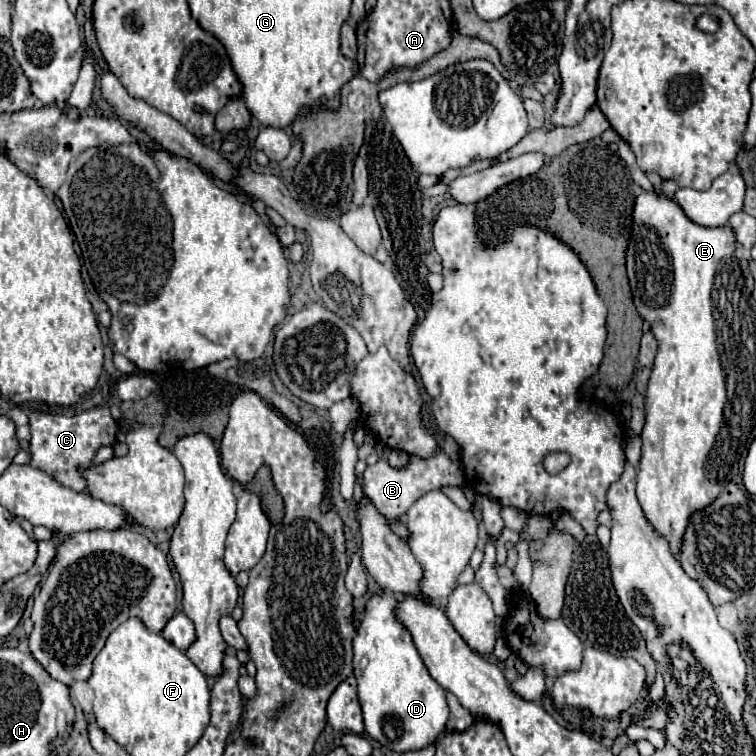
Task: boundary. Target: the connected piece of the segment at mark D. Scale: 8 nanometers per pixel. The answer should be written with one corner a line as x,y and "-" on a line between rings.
374,595
366,605
366,615
362,625
358,627
358,635
354,639
354,677
358,681
358,699
364,713
366,733
396,753
408,753
416,749
424,749
440,739
448,721
448,705
444,689
430,677
426,665
422,663
408,629
396,621
394,609
398,599
394,595

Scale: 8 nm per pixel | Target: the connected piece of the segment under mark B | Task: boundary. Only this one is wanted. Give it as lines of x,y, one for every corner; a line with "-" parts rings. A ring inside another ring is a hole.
442,449
436,451
436,455
422,459
416,455
410,455
408,463
404,467
392,467
386,459
380,459
376,465
368,465
364,471
364,493
376,509
388,517
390,521
400,519
410,505
426,495
428,491
440,491
442,487
460,487
464,483
464,465
460,461
452,461

